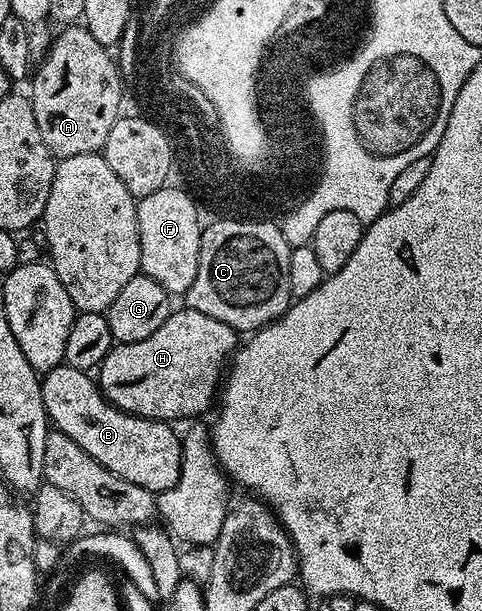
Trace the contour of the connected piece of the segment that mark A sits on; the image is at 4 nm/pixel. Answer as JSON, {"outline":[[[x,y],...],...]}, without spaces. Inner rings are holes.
{"outline":[[[82,25],[64,26],[51,40],[47,54],[34,68],[30,83],[29,98],[33,105],[33,117],[37,117],[37,129],[41,129],[41,141],[45,141],[56,160],[102,152],[109,129],[113,129],[121,117],[119,106],[123,103],[123,95],[125,97],[125,84],[116,56],[102,47],[91,31]]]}

